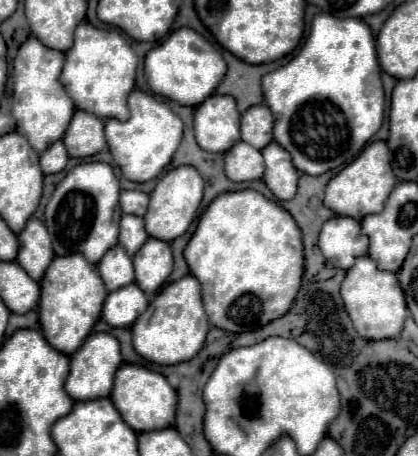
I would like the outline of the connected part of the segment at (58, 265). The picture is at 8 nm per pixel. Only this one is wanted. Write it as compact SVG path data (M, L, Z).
M81 253L55 257L41 281L39 299L39 323L45 339L61 353L75 353L85 337L91 333L95 321L101 315L101 305L107 297L107 289L97 273L97 267L85 261Z

